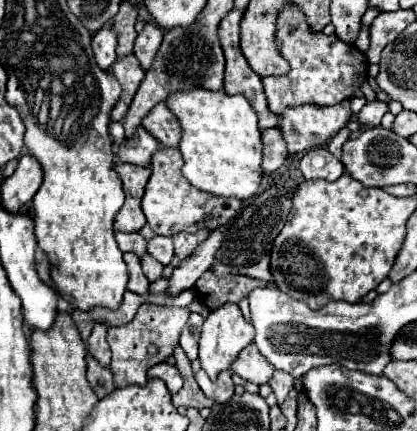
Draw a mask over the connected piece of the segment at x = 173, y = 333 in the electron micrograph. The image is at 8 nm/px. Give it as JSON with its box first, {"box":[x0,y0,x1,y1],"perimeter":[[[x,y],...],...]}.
{"box":[108,303,190,387],"perimeter":[[[144,303],[138,307],[138,311],[130,323],[120,325],[120,327],[110,327],[108,329],[108,343],[112,349],[110,369],[114,373],[116,387],[146,385],[146,381],[148,381],[146,371],[152,365],[166,361],[174,353],[174,349],[178,347],[178,341],[180,341],[182,325],[186,325],[188,317],[190,317],[188,307],[166,307],[166,305]]]}

